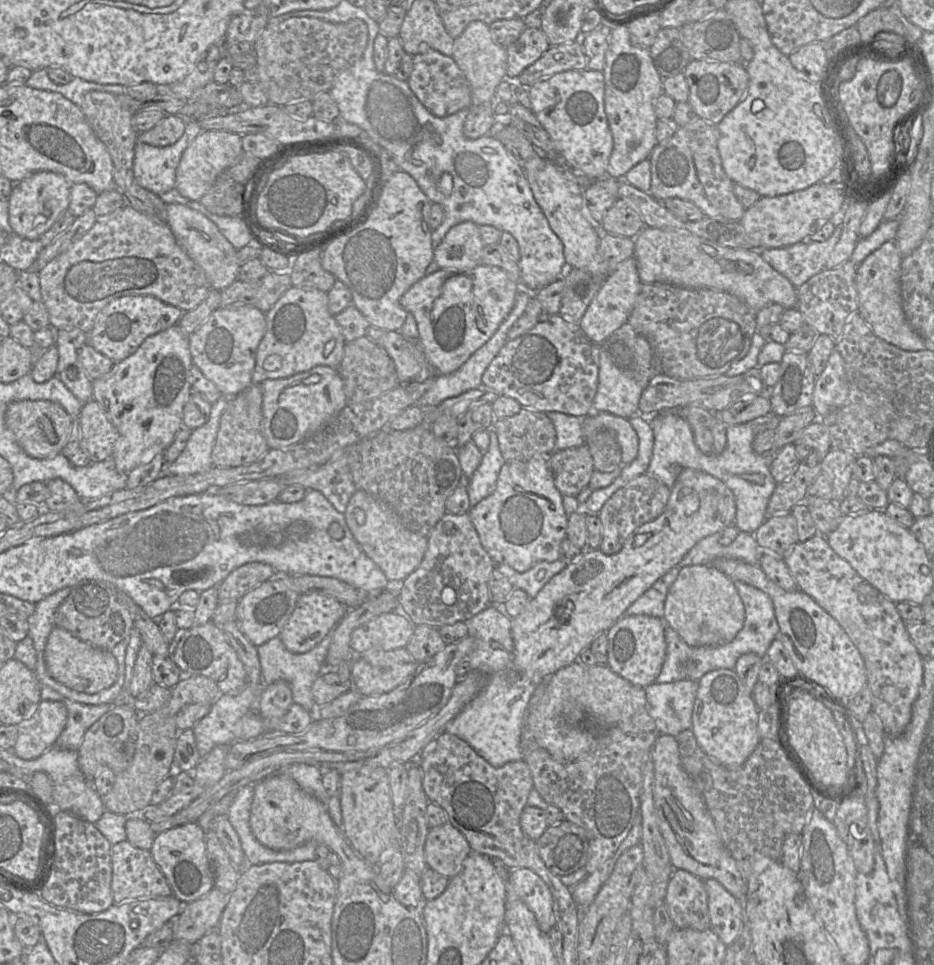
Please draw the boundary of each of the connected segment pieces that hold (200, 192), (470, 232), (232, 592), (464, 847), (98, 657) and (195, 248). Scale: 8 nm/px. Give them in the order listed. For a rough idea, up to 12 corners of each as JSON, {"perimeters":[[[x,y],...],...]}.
{"perimeters":[[[202,131],[181,156],[175,188],[199,201],[240,160],[241,135]],[[471,221],[453,226],[434,249],[441,269],[481,263],[484,243]],[[269,564],[242,565],[218,584],[218,602],[239,601],[276,575]],[[449,821],[430,828],[429,868],[450,879],[471,852]],[[56,626],[46,643],[53,679],[87,694],[119,674],[111,651]],[[186,205],[165,222],[212,289],[238,279],[237,250],[213,221]]]}

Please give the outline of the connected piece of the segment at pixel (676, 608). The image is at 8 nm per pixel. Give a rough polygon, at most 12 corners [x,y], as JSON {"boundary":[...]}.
{"boundary":[[713,565],[684,567],[663,621],[692,647],[742,629],[734,582]]}

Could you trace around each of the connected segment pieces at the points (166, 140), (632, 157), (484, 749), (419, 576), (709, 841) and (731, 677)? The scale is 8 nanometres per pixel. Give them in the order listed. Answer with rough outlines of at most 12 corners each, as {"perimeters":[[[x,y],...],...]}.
{"perimeters":[[[167,114],[153,128],[139,133],[138,142],[172,145],[183,135],[181,115]],[[611,27],[603,75],[623,179],[658,143],[663,79],[649,50]],[[511,618],[478,695],[444,732],[493,767],[522,760],[537,685],[514,664]],[[446,512],[399,609],[415,626],[491,604],[496,564],[468,513]],[[675,737],[652,747],[653,801],[672,867],[747,881],[723,845]],[[734,670],[698,680],[691,730],[737,770],[760,742],[752,693]]]}

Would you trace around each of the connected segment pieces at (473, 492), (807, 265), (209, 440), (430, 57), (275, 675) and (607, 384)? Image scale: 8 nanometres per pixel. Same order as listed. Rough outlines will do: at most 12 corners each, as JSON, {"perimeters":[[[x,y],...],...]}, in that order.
{"perimeters":[[[490,428],[489,448],[469,478],[471,507],[494,492],[506,462]],[[843,209],[823,242],[762,250],[761,258],[798,288],[825,269],[842,232]],[[230,398],[212,405],[162,475],[193,475],[215,467],[211,457]],[[413,56],[407,80],[443,118],[468,109],[472,90],[451,56]],[[332,631],[305,653],[279,637],[257,652],[264,684],[285,681],[293,703],[315,713],[312,686]],[[628,323],[609,341],[626,345],[619,367],[601,347],[592,412],[629,420],[657,373],[647,339]]]}

